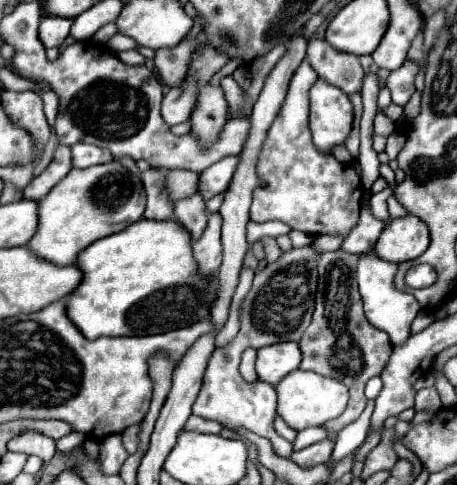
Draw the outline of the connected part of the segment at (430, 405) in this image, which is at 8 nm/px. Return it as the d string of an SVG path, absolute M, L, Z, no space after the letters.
M422 388L416 392L416 404L414 410L430 410L430 412L438 412L440 410L440 396L436 392L436 388Z

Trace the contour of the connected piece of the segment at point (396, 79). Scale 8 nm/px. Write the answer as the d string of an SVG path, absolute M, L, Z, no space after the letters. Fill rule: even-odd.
M406 60L402 68L390 72L388 80L386 80L386 86L390 88L392 92L392 102L398 104L398 106L406 106L410 96L414 94L414 76L418 74L420 66Z

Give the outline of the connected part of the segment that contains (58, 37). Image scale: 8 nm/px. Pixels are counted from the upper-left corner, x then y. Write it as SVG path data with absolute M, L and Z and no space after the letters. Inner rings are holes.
M48 16L48 18L42 18L40 20L40 40L46 48L58 48L68 32L70 32L70 26L72 26L74 20L68 20L68 18L60 18L60 16Z

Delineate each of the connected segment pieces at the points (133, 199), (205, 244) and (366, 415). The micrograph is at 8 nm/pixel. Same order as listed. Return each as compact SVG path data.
M120 162L92 166L86 170L70 170L56 188L38 202L38 230L28 248L58 266L74 264L78 254L92 242L122 232L142 218L146 208L146 192L140 176L132 174Z
M220 212L208 214L208 226L200 240L194 244L194 258L202 274L212 276L218 272L222 262L222 244L220 244Z
M368 400L364 412L360 414L358 420L354 420L352 424L348 424L340 434L338 434L338 440L336 440L334 446L334 452L332 452L332 460L342 460L344 456L352 454L366 438L366 432L368 432L368 424L370 424L370 414L374 410L374 400Z

